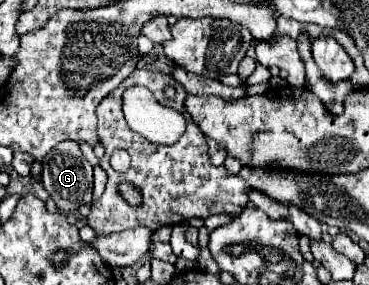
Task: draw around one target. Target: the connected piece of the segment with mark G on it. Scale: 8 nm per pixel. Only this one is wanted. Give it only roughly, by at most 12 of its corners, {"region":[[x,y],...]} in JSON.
{"region":[[75,141],[43,157],[45,191],[63,213],[91,203],[93,167]]}

